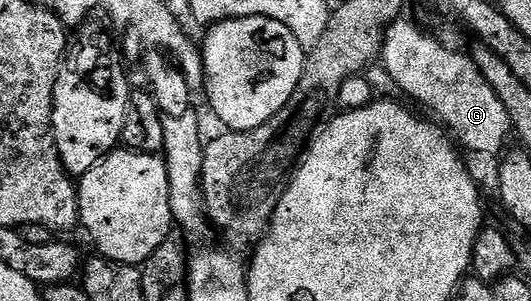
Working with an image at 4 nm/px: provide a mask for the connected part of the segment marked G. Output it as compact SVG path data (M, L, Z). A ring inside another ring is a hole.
M406 19L394 21L384 31L381 64L395 79L400 92L435 112L435 117L453 132L464 150L497 154L513 133L509 113L497 93L466 52L459 53L443 45Z

